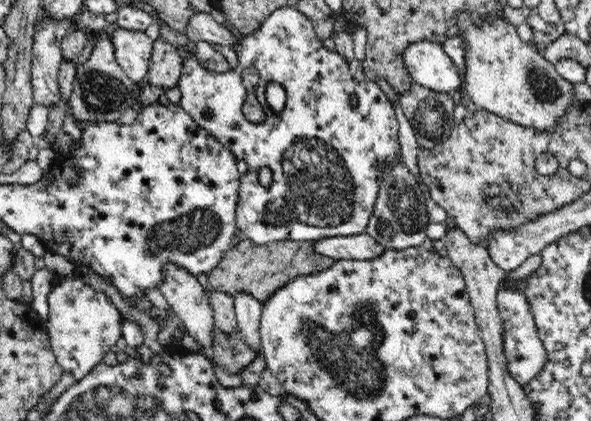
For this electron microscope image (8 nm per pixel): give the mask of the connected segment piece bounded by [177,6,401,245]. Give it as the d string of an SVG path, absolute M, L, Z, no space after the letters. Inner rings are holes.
M284 6L271 12L256 32L239 36L232 49L238 55L238 66L228 73L210 73L200 65L195 54L182 60L183 68L177 87L181 93L181 108L200 128L234 153L238 160L245 160L250 166L250 170L241 175L238 190L236 228L242 232L242 237L264 245L284 240L317 241L332 236L366 233L378 199L382 170L384 166L394 168L396 158L401 154L399 124L388 96L377 82L356 82L349 72L347 60L322 45L310 19L297 8ZM249 67L256 68L260 75L255 94L266 114L266 119L261 123L248 121L242 113L247 97L242 73ZM270 82L278 82L284 87L288 97L282 115L272 113L266 103L266 87ZM352 96L358 101L356 106L351 102ZM262 166L272 172L273 181L269 187L258 181L256 172Z

